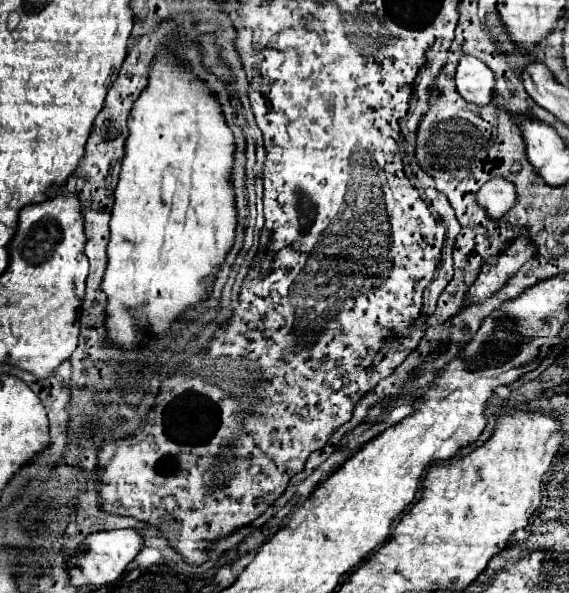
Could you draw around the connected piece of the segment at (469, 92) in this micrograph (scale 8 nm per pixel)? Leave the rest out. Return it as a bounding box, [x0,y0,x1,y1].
[456,56,494,106]

